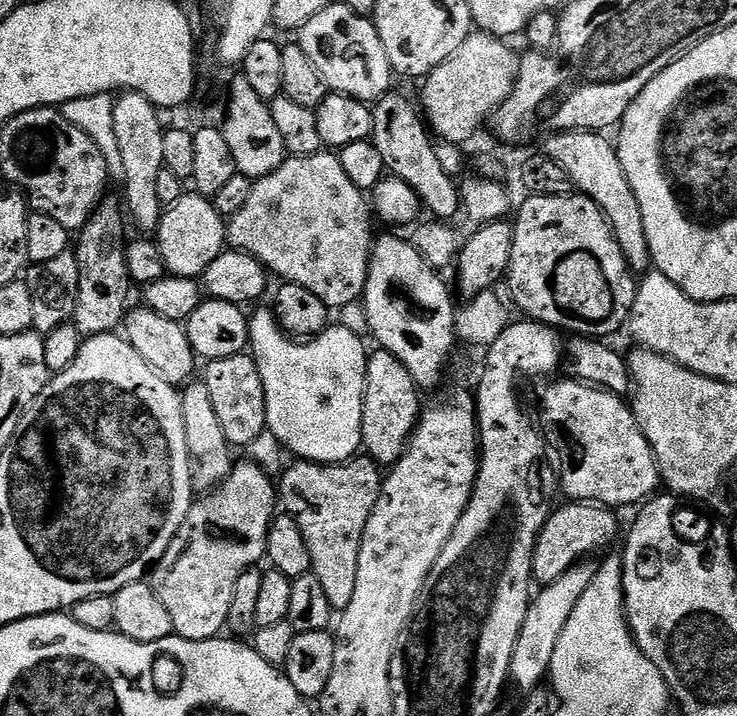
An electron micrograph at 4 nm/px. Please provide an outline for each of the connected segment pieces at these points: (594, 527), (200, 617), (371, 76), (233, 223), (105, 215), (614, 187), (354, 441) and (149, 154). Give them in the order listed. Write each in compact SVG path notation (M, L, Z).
M568 502L565 503L565 508L560 508L557 512L553 511L551 515L549 515L548 521L544 524L544 529L540 532L540 535L536 538L536 550L532 553L532 574L537 585L543 586L546 584L553 584L555 580L558 578L562 578L562 574L566 574L566 570L570 570L574 564L579 564L585 558L592 558L588 556L592 556L595 552L603 553L605 550L603 548L608 548L612 544L612 539L616 536L616 516L617 513L615 511L609 510L604 506L597 506L591 502Z
M237 463L232 472L213 492L197 499L166 554L157 560L150 572L150 583L158 602L166 606L175 635L187 640L215 640L225 631L230 614L230 597L234 582L247 568L259 565L268 550L268 530L278 512L278 488L256 464Z
M333 2L322 14L314 14L306 26L299 28L298 43L314 70L322 74L322 82L329 93L340 92L355 100L375 102L393 91L394 73L375 23L369 17L354 14L350 6Z
M321 150L309 156L288 156L282 162L282 166L278 166L278 170L274 170L268 176L263 176L261 180L253 183L246 206L242 206L242 210L238 210L238 214L234 214L227 221L226 240L235 251L245 252L254 258L258 258L258 262L262 262L273 277L281 276L279 278L281 281L306 286L306 290L310 290L310 294L315 294L318 298L322 298L322 302L326 302L328 309L339 310L357 303L363 297L366 278L368 277L368 259L372 253L374 243L374 235L372 236L374 216L370 211L369 201L367 199L364 201L364 196L365 193L362 189L354 186L354 182L350 182L346 170L342 170L339 155L335 151Z
M105 198L100 201L100 204L93 210L92 217L86 222L86 226L80 229L78 233L80 245L75 245L74 248L78 270L80 271L80 281L78 282L78 306L74 310L72 320L81 337L84 338L106 334L107 332L115 333L123 325L126 313L130 308L130 303L128 304L130 277L124 240L124 220L126 224L126 216L122 211L121 201L119 199L116 200Z
M557 132L543 141L543 155L548 156L566 174L570 174L575 191L589 196L598 205L600 213L608 219L614 238L626 258L628 267L633 273L643 274L649 271L652 255L646 242L646 228L642 226L642 212L638 206L638 198L634 198L634 190L630 190L630 182L620 165L619 151L607 140L607 135L600 132Z
M257 307L256 313L251 313L248 322L248 348L253 362L258 368L258 374L262 380L262 390L266 396L266 422L267 431L272 432L272 436L284 448L289 448L293 452L293 457L301 460L309 460L315 464L344 464L353 459L362 448L362 410L364 409L364 387L366 386L366 366L368 365L369 349L364 349L364 344L360 341L361 337L357 333L346 330L339 326L329 326L318 336L297 342L293 337L288 336L280 328L280 323L276 321L276 313L271 307Z
M125 91L116 96L114 135L118 138L118 146L122 153L122 170L124 171L122 200L126 205L126 212L131 223L133 220L144 231L141 232L144 234L155 233L162 215L158 202L158 174L164 168L162 138L166 128L165 125L160 125L159 115L161 116L161 113L156 105L151 104L140 92Z

